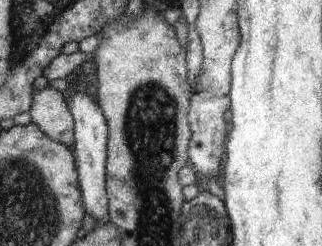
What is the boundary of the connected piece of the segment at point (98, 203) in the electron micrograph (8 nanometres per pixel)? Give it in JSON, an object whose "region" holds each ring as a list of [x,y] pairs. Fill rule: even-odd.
{"region":[[[72,84],[65,92],[65,106],[73,119],[73,146],[75,170],[78,176],[79,190],[83,210],[90,214],[98,225],[109,222],[109,197],[106,191],[107,137],[108,128],[93,98],[84,93],[76,92]]]}

